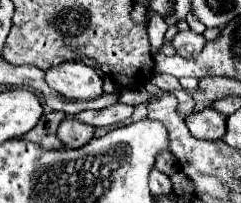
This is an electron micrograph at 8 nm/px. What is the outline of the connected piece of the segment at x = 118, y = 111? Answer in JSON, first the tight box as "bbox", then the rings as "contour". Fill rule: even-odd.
{"bbox":[76,102,132,126],"contour":[[[118,102],[118,104],[114,104],[114,106],[106,108],[106,110],[88,110],[88,112],[82,112],[76,118],[80,122],[90,124],[90,126],[112,126],[116,122],[126,120],[130,114],[132,114],[132,106]]]}

